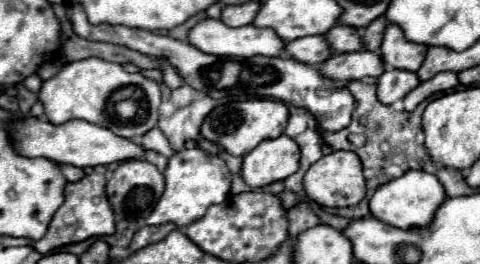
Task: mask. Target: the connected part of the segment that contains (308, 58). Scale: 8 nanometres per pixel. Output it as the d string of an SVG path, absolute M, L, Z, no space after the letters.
M315 35L315 37L301 37L285 43L285 55L305 65L319 65L333 53L327 41L321 35Z

